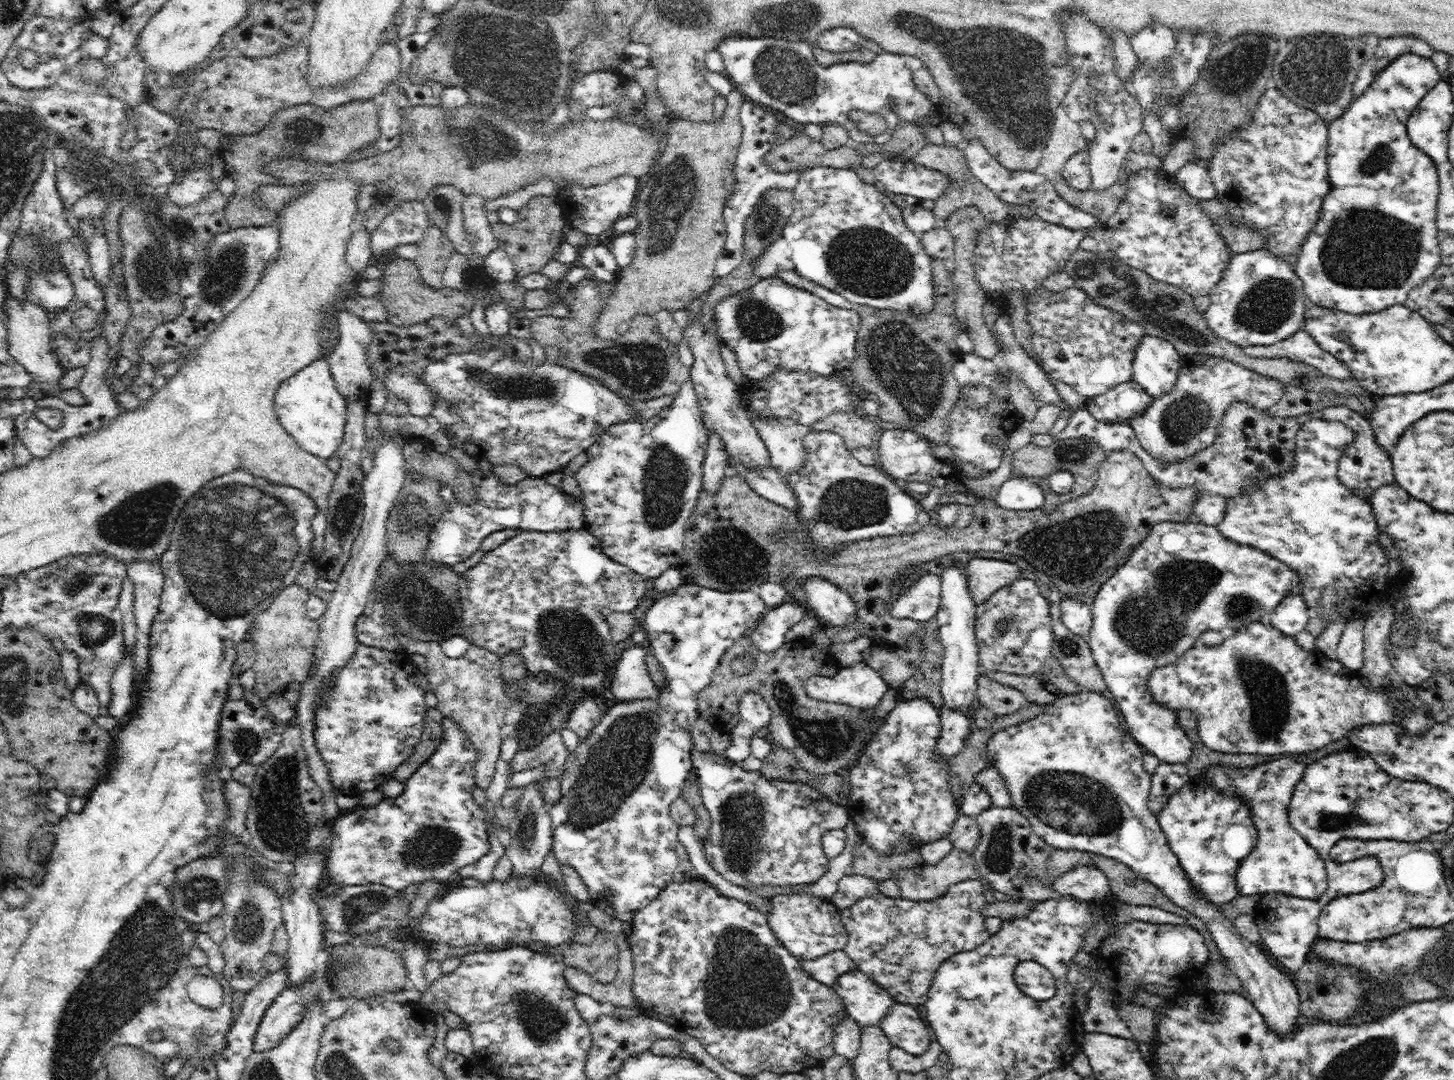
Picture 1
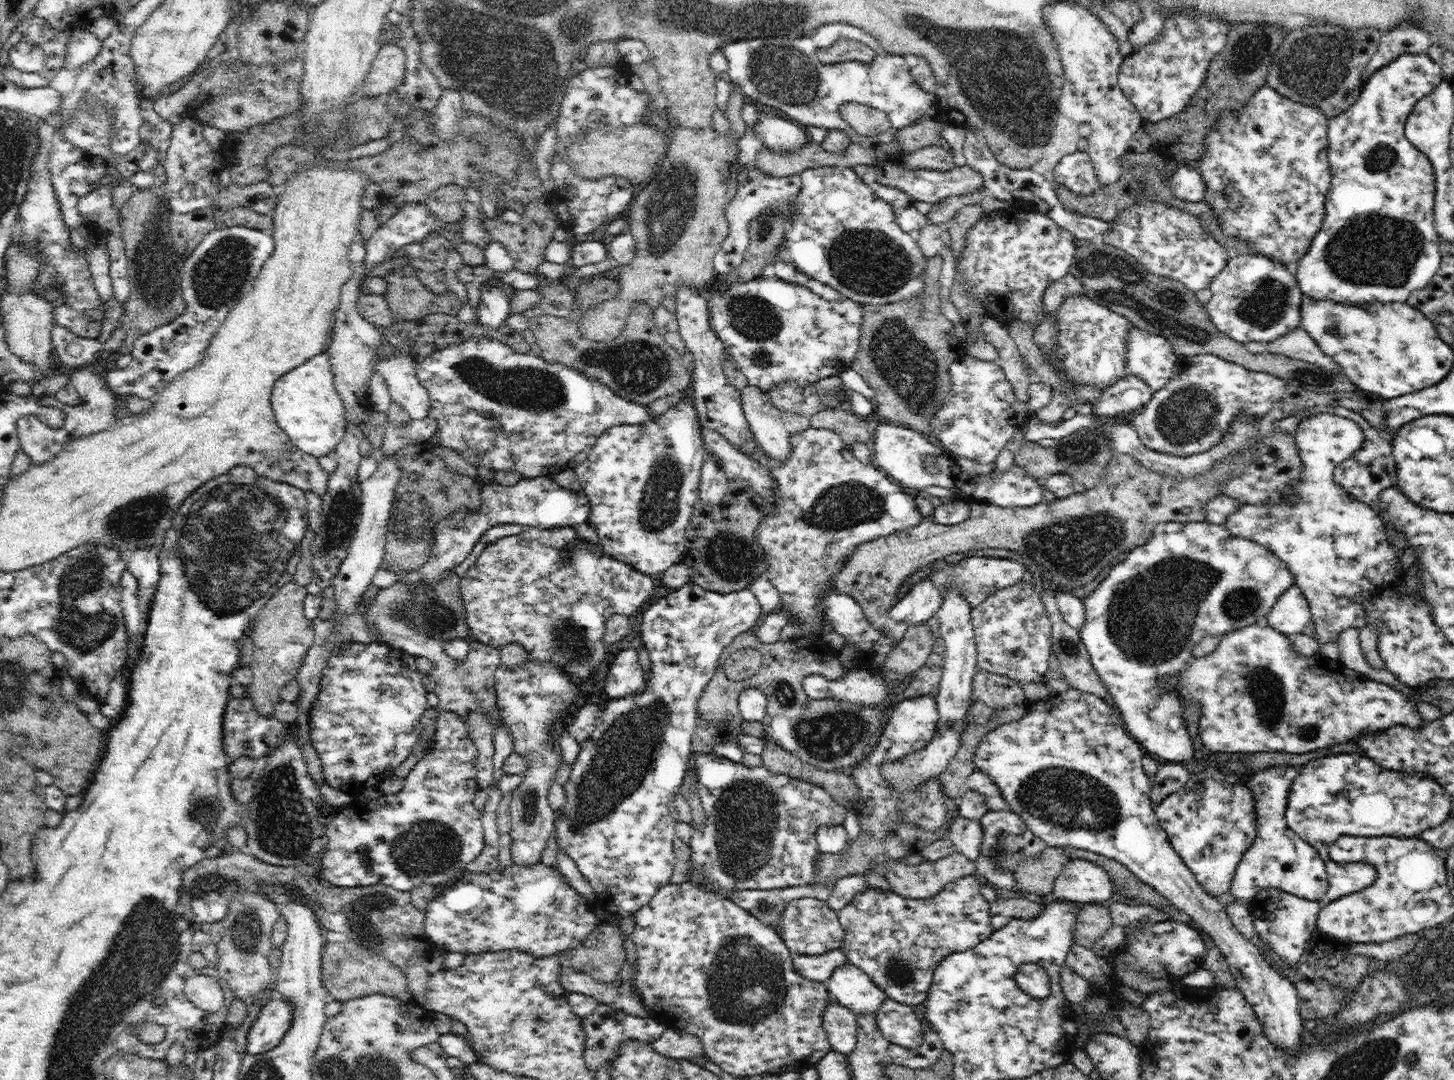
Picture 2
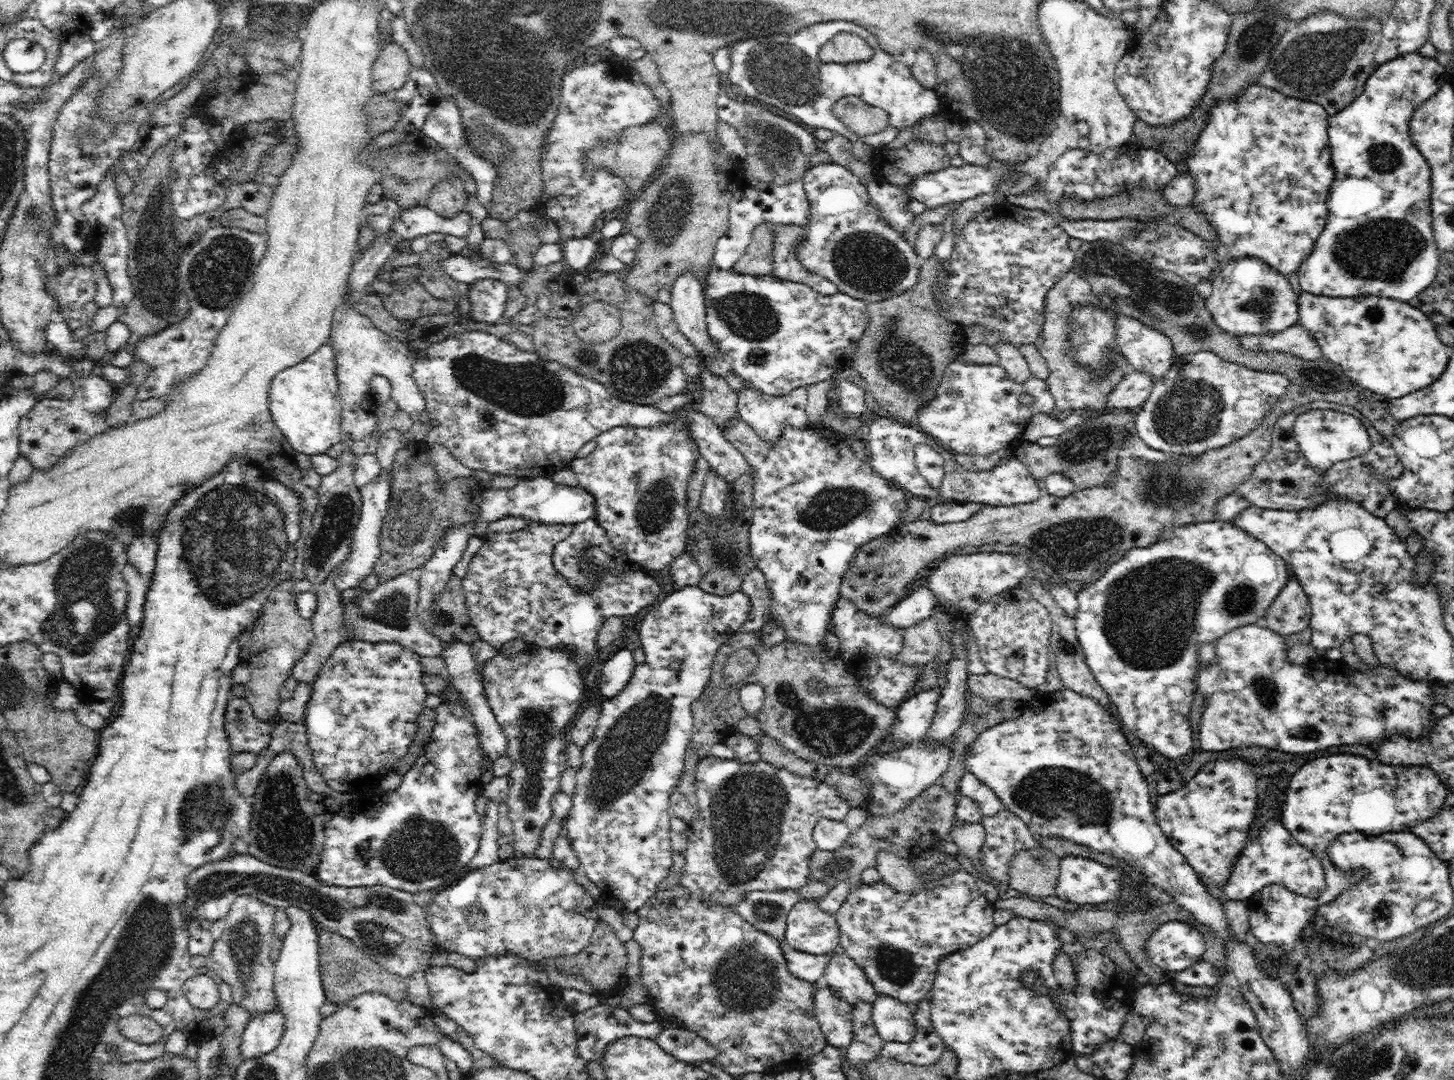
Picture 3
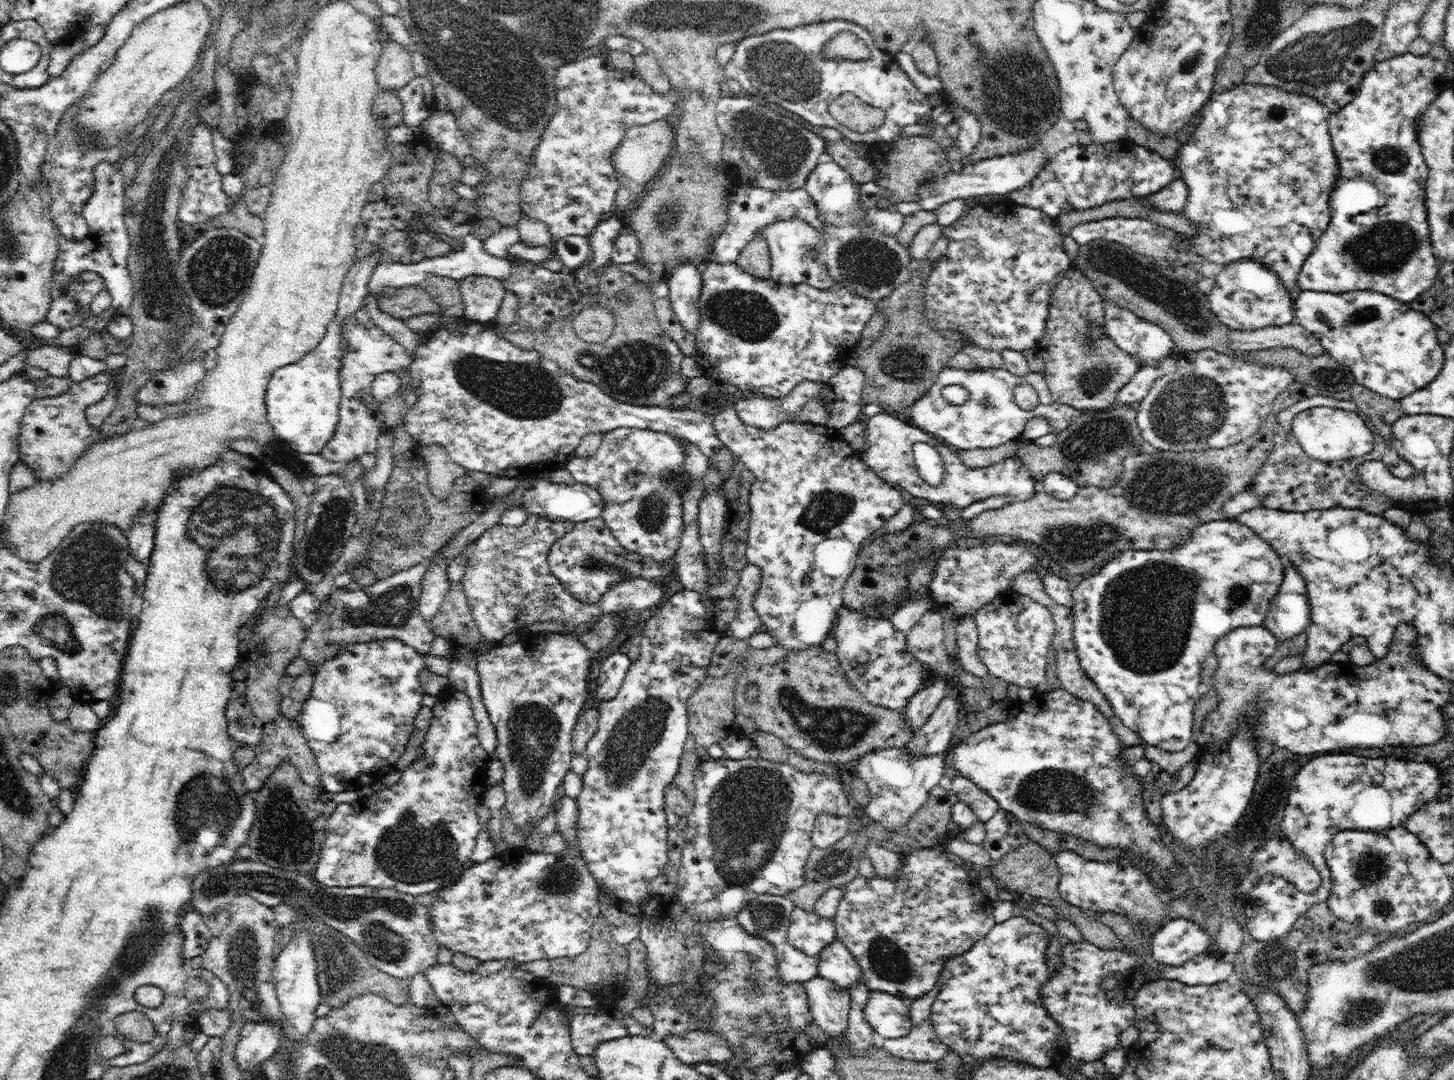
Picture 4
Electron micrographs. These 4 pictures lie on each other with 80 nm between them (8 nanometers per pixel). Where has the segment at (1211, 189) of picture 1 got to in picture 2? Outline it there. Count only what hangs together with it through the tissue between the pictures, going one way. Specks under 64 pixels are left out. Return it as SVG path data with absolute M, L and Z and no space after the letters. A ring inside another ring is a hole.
M1183 163L1167 181L1172 195L1188 202L1204 201L1204 181L1198 169L1190 163Z

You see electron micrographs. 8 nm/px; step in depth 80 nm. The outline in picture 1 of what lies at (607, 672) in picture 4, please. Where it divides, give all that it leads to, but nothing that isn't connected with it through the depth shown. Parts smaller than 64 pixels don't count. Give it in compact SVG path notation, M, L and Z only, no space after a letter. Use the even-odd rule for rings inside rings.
M637 644L627 648L619 656L618 666L609 686L618 702L658 698L660 691L654 685L646 665L648 652L650 652L648 645Z

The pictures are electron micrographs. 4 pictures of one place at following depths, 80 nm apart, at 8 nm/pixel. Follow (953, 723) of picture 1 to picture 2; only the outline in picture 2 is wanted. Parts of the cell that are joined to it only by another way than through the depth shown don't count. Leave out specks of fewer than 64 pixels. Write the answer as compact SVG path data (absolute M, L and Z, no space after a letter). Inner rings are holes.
M958 721L953 727L942 726L936 731L936 734L932 737L932 740L916 750L916 752L910 752L906 756L902 756L900 760L894 760L894 762L886 762L879 767L879 772L882 773L882 777L890 783L890 789L896 789L896 791L906 792L915 789L921 782L924 782L927 778L936 777L950 764L952 758L958 748L960 748L960 730L965 728L965 721Z

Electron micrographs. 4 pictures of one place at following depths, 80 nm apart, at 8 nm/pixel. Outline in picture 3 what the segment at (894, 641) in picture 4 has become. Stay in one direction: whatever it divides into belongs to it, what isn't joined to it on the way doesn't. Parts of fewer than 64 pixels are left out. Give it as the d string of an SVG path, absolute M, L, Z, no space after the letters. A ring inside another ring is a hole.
M840 597L835 604L831 618L832 632L840 641L839 651L845 667L856 677L862 689L870 698L886 706L898 708L904 696L920 682L921 668L897 660L903 645L902 630L888 625L888 620L870 616L856 608L848 598Z

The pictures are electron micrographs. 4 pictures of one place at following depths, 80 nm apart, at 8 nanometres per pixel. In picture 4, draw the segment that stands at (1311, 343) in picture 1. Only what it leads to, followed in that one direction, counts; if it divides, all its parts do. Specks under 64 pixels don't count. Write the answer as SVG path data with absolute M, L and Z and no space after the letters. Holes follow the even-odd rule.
M1296 322L1258 330L1228 330L1228 347L1234 351L1257 351L1280 346L1295 348L1308 356L1325 353L1318 337Z

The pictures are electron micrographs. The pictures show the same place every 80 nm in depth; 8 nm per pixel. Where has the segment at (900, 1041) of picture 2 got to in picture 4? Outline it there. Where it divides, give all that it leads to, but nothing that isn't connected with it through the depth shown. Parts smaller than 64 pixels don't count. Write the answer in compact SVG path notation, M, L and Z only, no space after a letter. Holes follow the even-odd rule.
M870 991L864 1017L884 1039L900 1039L910 1032L910 1009L901 997L887 992Z

